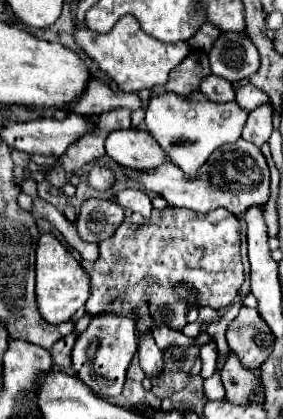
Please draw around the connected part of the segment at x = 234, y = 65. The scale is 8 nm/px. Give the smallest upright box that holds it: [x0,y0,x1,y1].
[209,32,259,82]

